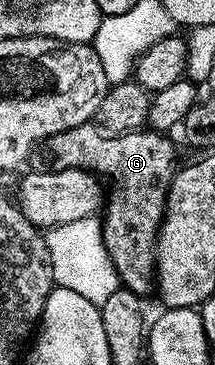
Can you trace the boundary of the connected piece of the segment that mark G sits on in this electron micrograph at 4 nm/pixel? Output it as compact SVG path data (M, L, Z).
M93 122L81 123L72 129L64 129L64 133L52 133L52 137L37 143L28 160L30 171L48 173L80 169L111 179L104 199L104 245L118 274L119 284L139 297L146 297L156 287L158 230L166 215L170 186L180 167L178 151L170 138L169 134L149 129L108 135Z

